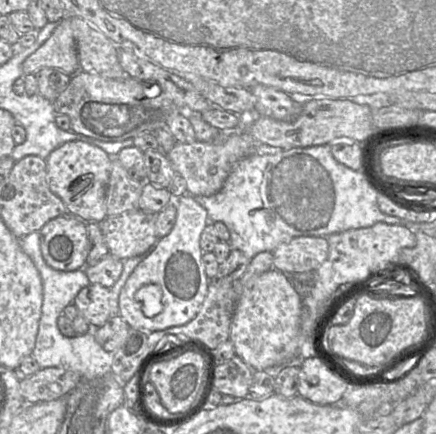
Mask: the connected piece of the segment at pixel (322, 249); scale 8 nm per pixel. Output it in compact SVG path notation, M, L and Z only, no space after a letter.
M295 237L272 252L273 268L283 273L316 271L326 260L328 251L327 237Z

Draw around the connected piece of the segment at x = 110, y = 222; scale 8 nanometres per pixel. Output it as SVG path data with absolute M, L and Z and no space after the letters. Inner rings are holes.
M137 209L107 216L99 223L109 255L120 260L140 256L160 239L156 233L155 215Z

